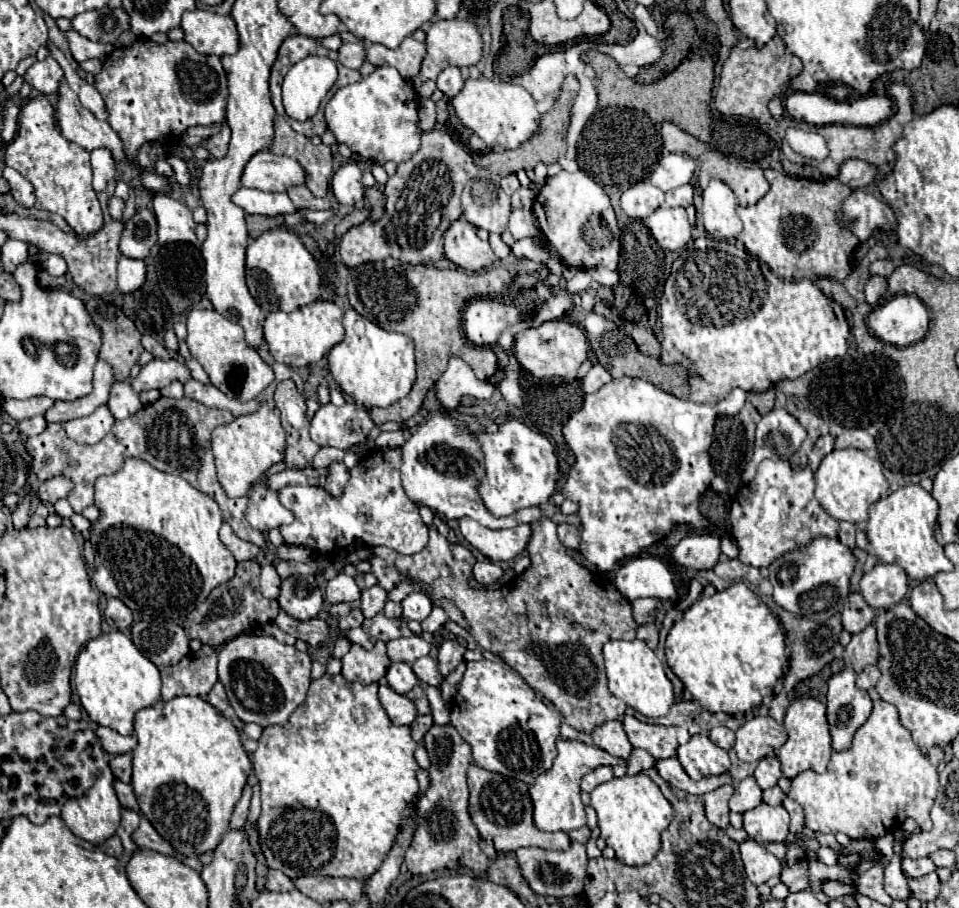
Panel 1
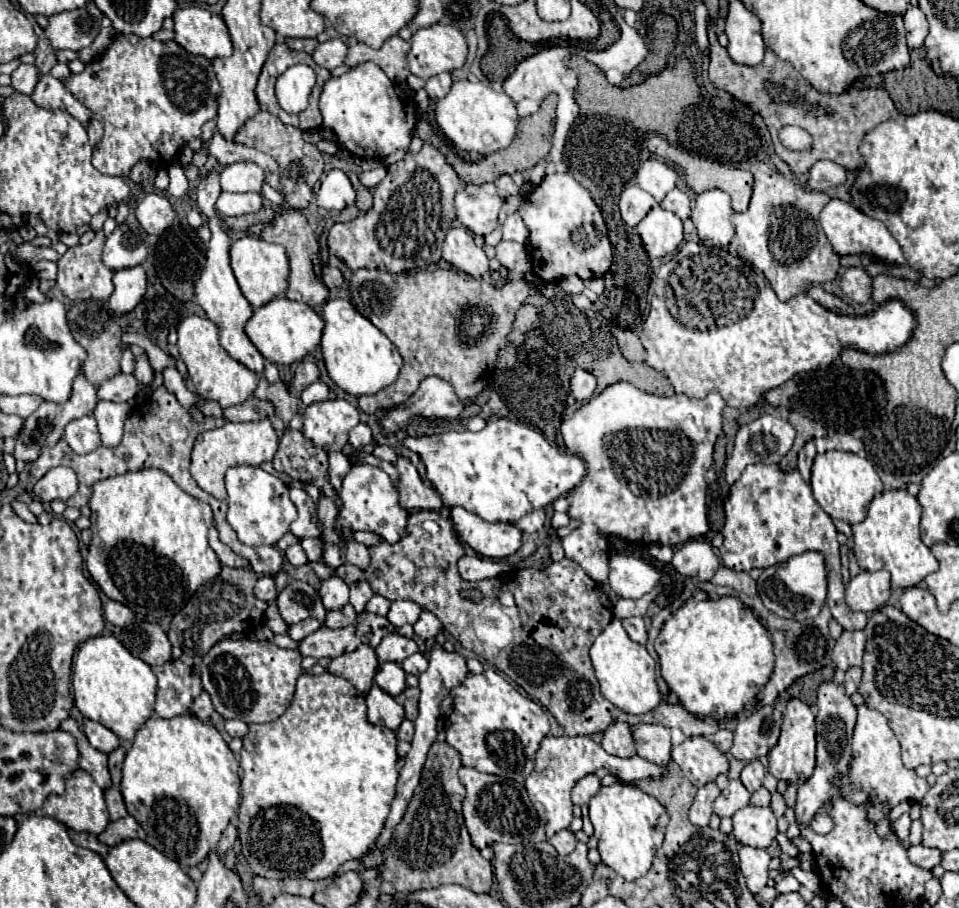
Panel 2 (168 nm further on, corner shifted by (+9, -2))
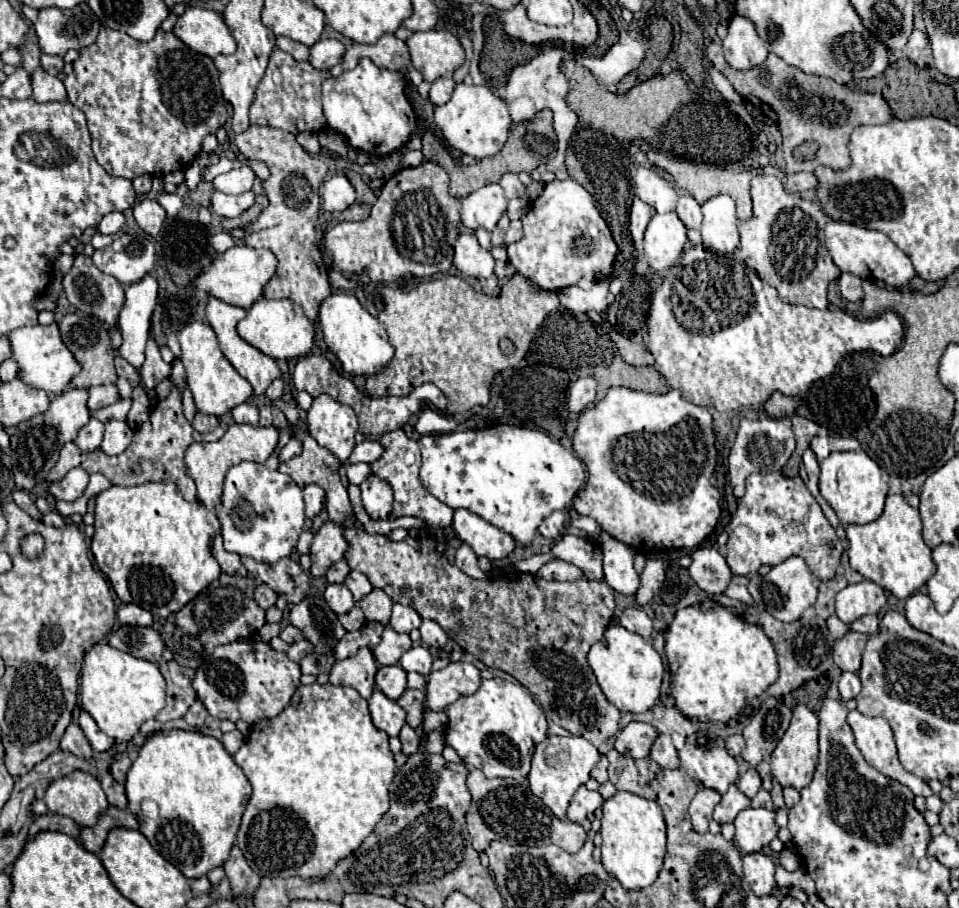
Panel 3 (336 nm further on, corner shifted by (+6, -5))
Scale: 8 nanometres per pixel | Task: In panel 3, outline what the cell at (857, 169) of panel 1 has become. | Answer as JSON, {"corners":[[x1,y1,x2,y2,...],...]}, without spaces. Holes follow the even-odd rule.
{"corners":[[797,172,793,176,787,176,787,188,791,192,807,192,817,188,817,176,813,172]]}

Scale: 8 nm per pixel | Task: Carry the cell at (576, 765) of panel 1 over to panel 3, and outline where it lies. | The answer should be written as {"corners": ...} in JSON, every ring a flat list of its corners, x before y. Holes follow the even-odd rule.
{"corners":[[547,736,547,740,541,742,533,754,529,786,531,786,533,794,537,798,541,798,545,802,545,806,551,808,551,812,557,818,567,820,567,808,569,808,573,794,577,792,577,788,583,782,587,782,591,778,589,774,597,766,599,760,601,760,599,750,583,736]]}

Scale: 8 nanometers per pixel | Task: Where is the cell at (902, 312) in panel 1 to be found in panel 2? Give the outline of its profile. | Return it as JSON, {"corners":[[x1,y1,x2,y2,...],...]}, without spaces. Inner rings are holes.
{"corners":[[686,241,680,245,678,253,660,267,654,295,650,299,650,315,642,327,642,345,646,349,646,363,664,373,672,381,676,393,686,393,696,399,704,399,708,393,720,393,726,405,740,409,754,407,766,391,786,383,798,373,830,365,844,347,854,347,866,353,896,351,906,339,910,339,912,329,914,317,910,309,896,299,864,317,836,315,816,303,810,295,780,301,772,287,766,281,760,281,754,269,740,257,732,257,724,249,710,249]]}

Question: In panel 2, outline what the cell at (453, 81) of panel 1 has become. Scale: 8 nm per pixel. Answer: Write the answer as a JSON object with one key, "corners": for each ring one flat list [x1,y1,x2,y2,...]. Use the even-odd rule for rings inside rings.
{"corners":[[440,73,440,75,430,77,430,79,426,81,426,87,424,87,424,89,428,91,428,95,430,95,432,99,442,99,444,95,448,95,450,87,452,87,452,77,450,77,450,73]]}

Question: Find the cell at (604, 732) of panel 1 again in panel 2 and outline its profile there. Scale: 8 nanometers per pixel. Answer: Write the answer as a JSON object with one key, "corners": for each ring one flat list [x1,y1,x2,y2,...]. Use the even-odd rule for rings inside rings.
{"corners":[[616,721,612,723,602,737,602,747,616,757,632,757,636,755,634,747,634,737,632,737,632,727,628,723]]}

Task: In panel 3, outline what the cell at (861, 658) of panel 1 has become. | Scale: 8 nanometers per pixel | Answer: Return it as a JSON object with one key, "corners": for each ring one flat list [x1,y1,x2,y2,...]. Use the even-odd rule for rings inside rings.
{"corners":[[847,632,843,638,839,638,833,644,833,660,841,670,849,672,859,672,861,668,861,656,865,648,867,636,859,632]]}

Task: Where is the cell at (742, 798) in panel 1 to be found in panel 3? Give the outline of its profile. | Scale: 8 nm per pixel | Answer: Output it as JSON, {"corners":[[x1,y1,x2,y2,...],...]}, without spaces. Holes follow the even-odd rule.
{"corners":[[731,784,729,790,723,794,721,802,717,804,717,808,715,808,715,812,713,812,713,820,719,822,719,824,733,822,735,816,737,816,741,810,749,808,749,806,751,806,751,800,749,800,735,784]]}

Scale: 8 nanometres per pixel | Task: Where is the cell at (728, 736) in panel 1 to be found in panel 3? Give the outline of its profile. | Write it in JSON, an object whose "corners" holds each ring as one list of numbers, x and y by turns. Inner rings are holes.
{"corners":[[733,734,733,736,729,736,729,738,725,740,725,748,727,748,727,752,729,752,733,758,737,758,737,756,741,754,743,746,745,746,745,740,743,740,741,734]]}

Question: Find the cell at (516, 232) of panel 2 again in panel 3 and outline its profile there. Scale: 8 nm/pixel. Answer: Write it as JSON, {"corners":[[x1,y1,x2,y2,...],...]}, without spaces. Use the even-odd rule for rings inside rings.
{"corners":[[513,220,509,230,507,230,507,236,505,236,505,242,511,244,511,242,517,242,523,238,523,226,521,226,521,220]]}

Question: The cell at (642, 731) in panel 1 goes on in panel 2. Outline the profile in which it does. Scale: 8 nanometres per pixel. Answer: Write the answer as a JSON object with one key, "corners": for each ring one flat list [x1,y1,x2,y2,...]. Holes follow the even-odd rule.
{"corners":[[636,725,634,727,636,751,642,759,654,765,670,761,670,729,664,725]]}

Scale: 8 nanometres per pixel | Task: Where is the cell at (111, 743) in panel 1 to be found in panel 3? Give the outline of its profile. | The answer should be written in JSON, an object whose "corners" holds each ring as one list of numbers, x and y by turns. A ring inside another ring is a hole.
{"corners":[[81,712,81,716,79,716,79,726,83,728,83,732,85,732,85,736,87,736,87,740,89,740,89,744,93,746,95,752,107,752,107,750,113,748,115,740,109,738,105,732,101,732,99,726,95,724,95,720,93,720,87,712]]}

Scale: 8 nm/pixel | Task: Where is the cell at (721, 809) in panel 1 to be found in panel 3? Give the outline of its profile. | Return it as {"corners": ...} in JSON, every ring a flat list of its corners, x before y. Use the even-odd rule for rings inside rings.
{"corners":[[701,788,695,794,695,798,691,800,691,806,689,806,689,816,691,816,695,832,699,832,699,834,707,832,711,814,713,814,715,806,719,804,719,800,721,800,721,794,715,790,709,790,709,788]]}

